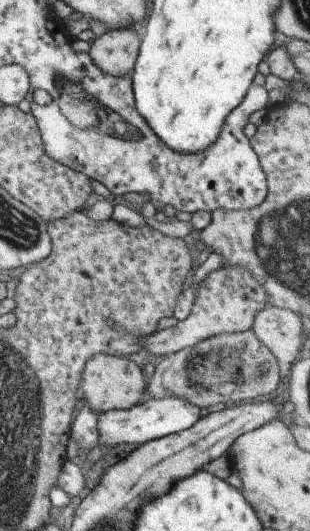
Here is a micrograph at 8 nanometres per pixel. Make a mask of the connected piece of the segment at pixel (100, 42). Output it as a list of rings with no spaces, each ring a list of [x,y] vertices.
[[[140,29],[105,30],[90,42],[88,54],[95,66],[108,74],[121,77],[131,73],[139,44]]]

